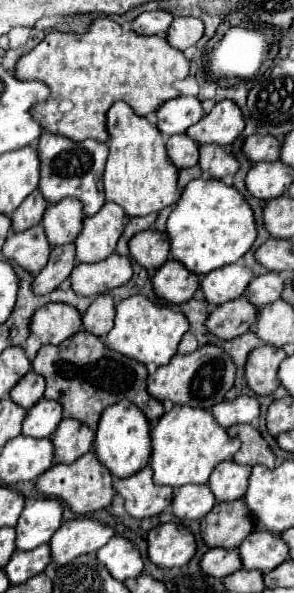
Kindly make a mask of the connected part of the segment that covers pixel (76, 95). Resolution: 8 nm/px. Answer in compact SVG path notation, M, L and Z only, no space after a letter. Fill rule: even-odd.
M98 17L90 23L86 33L64 33L64 31L52 31L40 41L30 53L20 57L16 65L16 77L22 81L42 81L52 89L52 95L36 105L32 109L34 119L48 127L52 133L84 141L84 139L96 139L96 141L108 141L108 129L106 129L106 113L112 107L114 101L124 99L130 103L130 107L138 115L154 113L162 103L178 97L180 93L172 87L174 81L186 79L190 75L190 61L184 57L182 51L170 47L166 37L160 35L138 35L134 31L124 31L116 21L110 17ZM64 103L72 103L70 111L62 111Z

